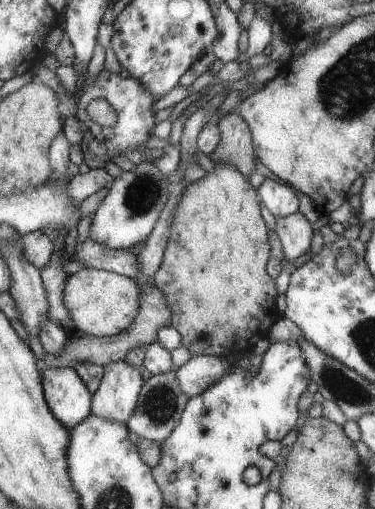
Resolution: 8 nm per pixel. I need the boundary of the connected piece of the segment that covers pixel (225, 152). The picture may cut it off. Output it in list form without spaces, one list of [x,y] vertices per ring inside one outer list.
[[[232,109],[217,124],[221,131],[221,143],[210,156],[211,160],[216,165],[233,165],[245,176],[251,177],[257,169],[257,163],[249,123],[243,119],[243,115],[237,113],[237,109]]]

